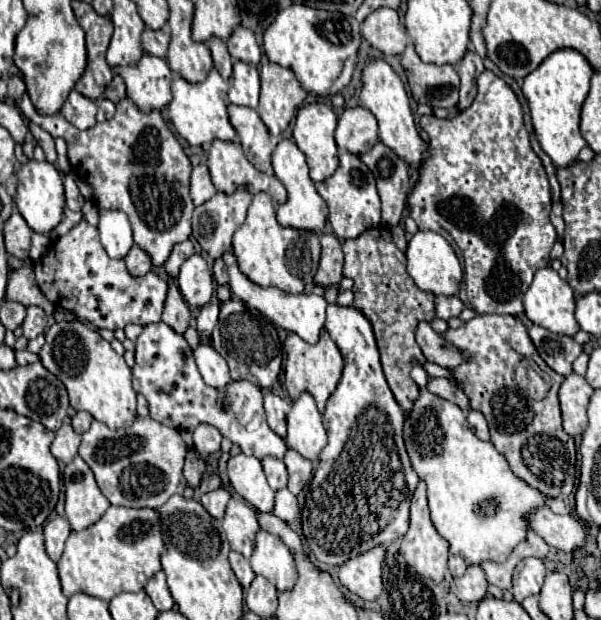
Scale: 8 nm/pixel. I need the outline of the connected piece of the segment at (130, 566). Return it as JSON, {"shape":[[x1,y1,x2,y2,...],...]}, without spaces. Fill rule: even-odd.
{"shape":[[110,506,96,524,80,532,70,532,66,540,66,550,58,560,62,592,68,598,84,592,106,602,110,602,120,592,138,592,162,568,162,552,164,542,156,510]]}

